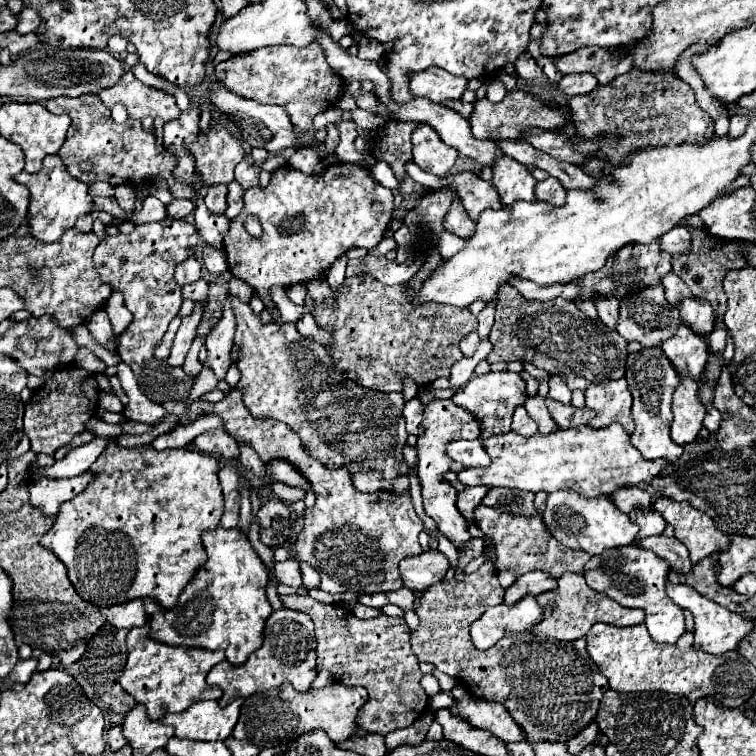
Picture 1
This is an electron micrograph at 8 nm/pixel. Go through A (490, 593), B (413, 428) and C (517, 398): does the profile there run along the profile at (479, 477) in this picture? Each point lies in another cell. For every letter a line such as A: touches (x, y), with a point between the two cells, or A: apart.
A: apart
B: apart
C: touches (495, 434)

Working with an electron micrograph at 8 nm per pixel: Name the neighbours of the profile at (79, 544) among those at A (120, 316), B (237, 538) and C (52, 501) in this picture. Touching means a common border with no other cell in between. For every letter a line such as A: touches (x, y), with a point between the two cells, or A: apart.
A: apart
B: touches (190, 580)
C: touches (77, 494)

